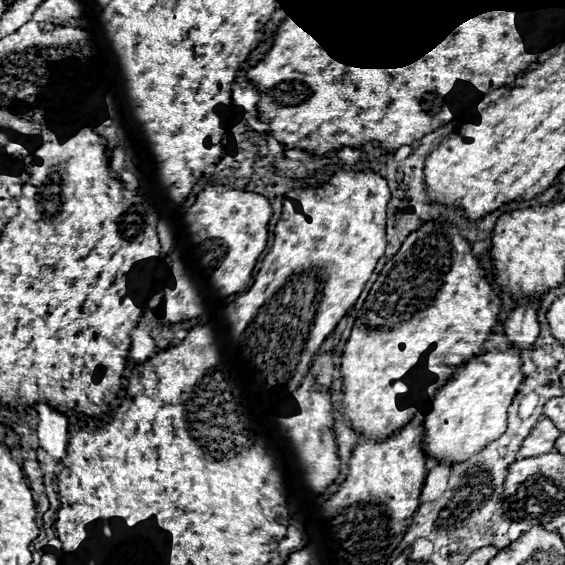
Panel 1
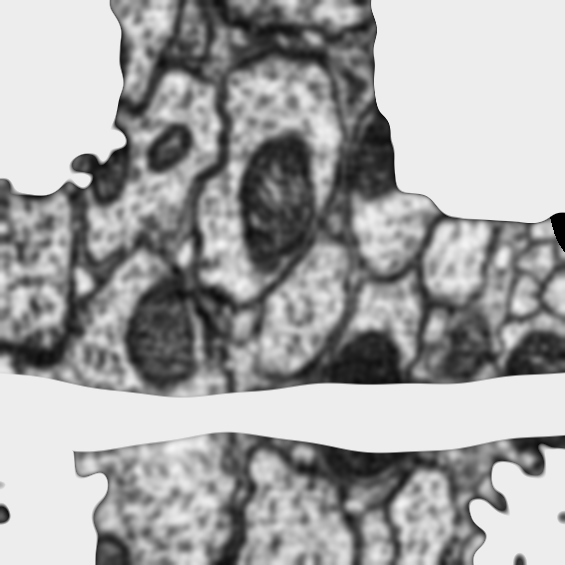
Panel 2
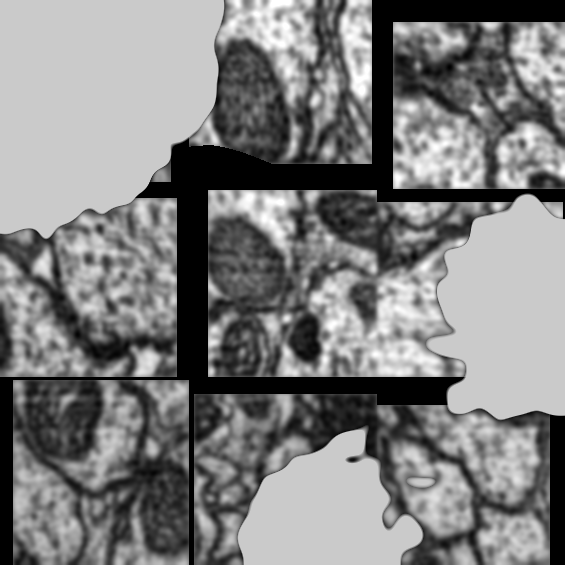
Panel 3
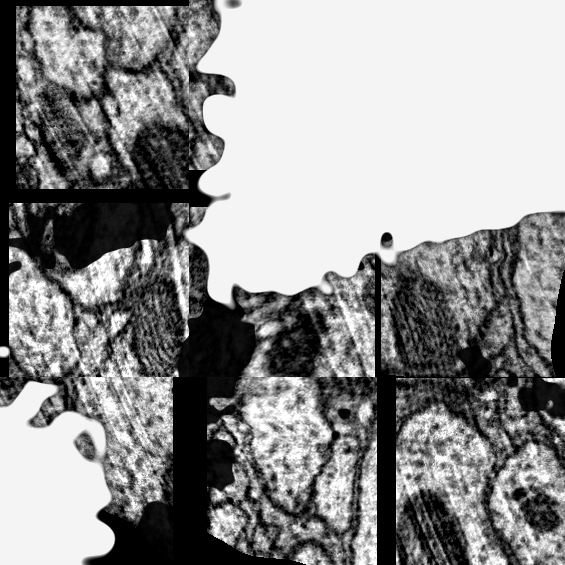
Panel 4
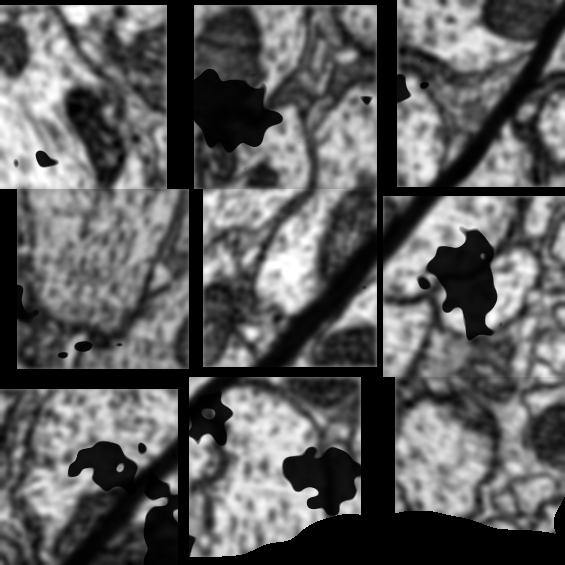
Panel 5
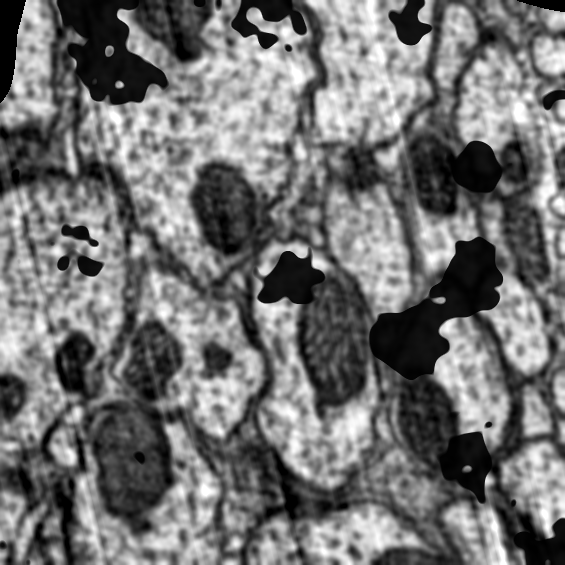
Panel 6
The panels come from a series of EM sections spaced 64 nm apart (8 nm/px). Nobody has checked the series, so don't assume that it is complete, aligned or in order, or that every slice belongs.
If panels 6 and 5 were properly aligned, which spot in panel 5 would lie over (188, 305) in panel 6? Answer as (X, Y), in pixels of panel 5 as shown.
(231, 205)

